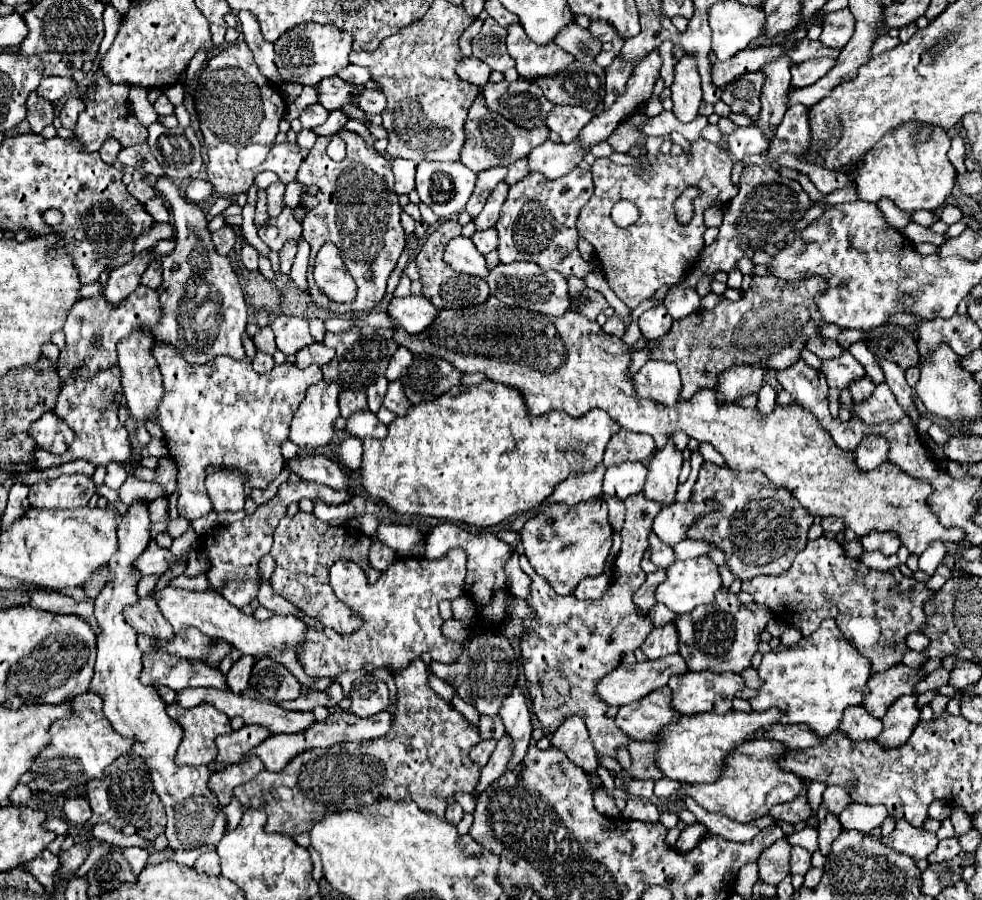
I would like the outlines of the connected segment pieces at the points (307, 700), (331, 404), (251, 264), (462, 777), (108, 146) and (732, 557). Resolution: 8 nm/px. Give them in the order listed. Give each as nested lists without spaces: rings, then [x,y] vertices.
[[[314,690],[314,692],[300,694],[300,698],[292,702],[280,702],[278,706],[284,710],[314,710],[316,706],[326,706],[326,704],[328,704],[328,694]]]
[[[324,380],[310,386],[290,424],[290,440],[300,450],[314,450],[326,446],[332,440],[332,424],[340,416],[338,394],[340,386],[328,384]]]
[[[244,244],[240,252],[240,260],[246,270],[258,270],[258,252],[256,248],[252,248],[252,244]]]
[[[422,660],[412,662],[402,674],[394,674],[398,686],[398,704],[394,710],[394,720],[388,736],[366,740],[366,742],[350,742],[338,744],[330,750],[306,750],[306,754],[298,754],[286,770],[278,774],[270,774],[262,770],[250,782],[234,788],[234,796],[244,808],[264,810],[268,822],[264,826],[266,832],[278,832],[296,836],[300,832],[308,832],[314,820],[322,820],[326,812],[338,812],[348,808],[362,808],[374,804],[378,798],[394,798],[394,800],[414,800],[424,812],[432,812],[436,816],[444,816],[446,800],[456,792],[474,794],[474,786],[478,784],[480,766],[470,762],[468,752],[472,746],[480,742],[480,734],[476,726],[470,726],[462,714],[458,714],[448,702],[444,702],[430,686],[428,672]]]
[[[108,138],[108,140],[104,142],[102,150],[100,150],[100,156],[102,156],[102,160],[104,160],[106,164],[114,164],[116,158],[118,158],[118,152],[120,152],[118,142],[114,142],[112,138]]]
[[[704,462],[690,500],[714,500],[718,502],[718,510],[696,520],[686,532],[686,538],[704,540],[720,548],[726,556],[726,566],[734,578],[740,580],[750,580],[758,574],[784,574],[792,566],[796,554],[806,546],[808,530],[814,518],[806,508],[802,508],[790,490],[774,486],[766,474],[758,470],[738,472],[730,468],[718,468],[712,462]]]

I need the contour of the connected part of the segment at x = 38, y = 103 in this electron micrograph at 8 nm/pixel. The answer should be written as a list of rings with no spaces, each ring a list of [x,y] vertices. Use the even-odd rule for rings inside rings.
[[[32,92],[30,98],[28,98],[28,116],[26,116],[26,120],[30,122],[32,134],[42,134],[42,130],[48,124],[52,124],[54,116],[56,116],[56,112],[54,112],[52,104],[38,98],[38,94]]]

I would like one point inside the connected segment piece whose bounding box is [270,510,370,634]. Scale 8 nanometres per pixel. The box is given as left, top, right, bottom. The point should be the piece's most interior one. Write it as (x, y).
(304, 548)

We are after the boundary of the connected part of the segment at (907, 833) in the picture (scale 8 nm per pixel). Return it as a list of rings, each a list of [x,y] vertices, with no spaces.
[[[898,820],[894,832],[890,836],[882,838],[882,842],[886,842],[886,846],[910,856],[912,860],[922,860],[930,852],[934,852],[934,848],[938,846],[940,840],[936,834],[932,834],[924,828],[914,828],[906,820]]]

